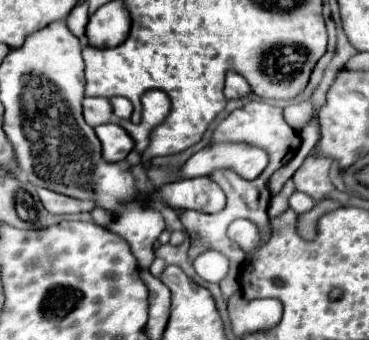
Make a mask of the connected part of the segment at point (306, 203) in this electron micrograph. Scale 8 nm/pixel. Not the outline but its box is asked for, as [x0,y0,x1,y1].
[289,193,315,213]

